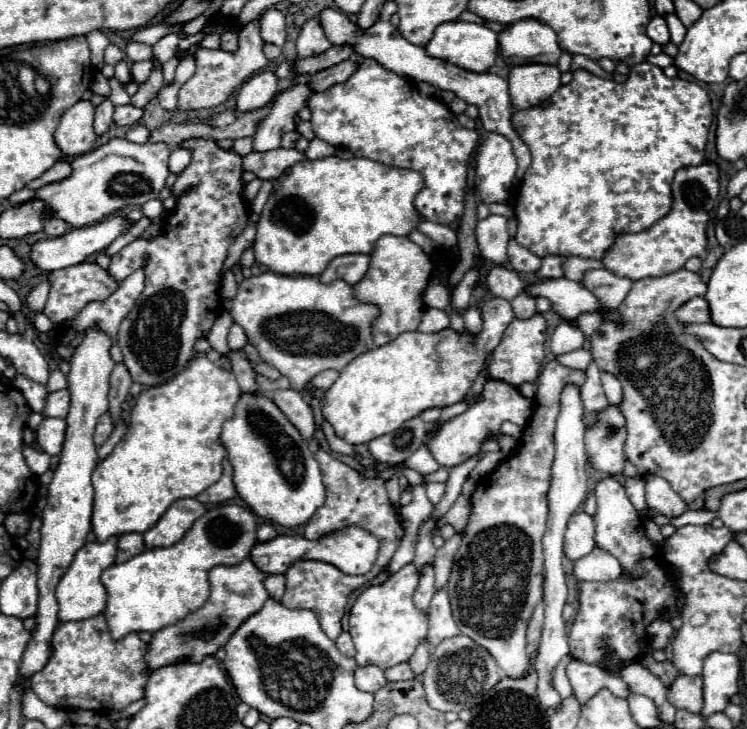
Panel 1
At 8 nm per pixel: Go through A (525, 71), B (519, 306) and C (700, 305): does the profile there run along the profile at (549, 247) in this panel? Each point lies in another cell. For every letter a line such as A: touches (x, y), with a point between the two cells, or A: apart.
A: touches (539, 104)
B: apart
C: apart

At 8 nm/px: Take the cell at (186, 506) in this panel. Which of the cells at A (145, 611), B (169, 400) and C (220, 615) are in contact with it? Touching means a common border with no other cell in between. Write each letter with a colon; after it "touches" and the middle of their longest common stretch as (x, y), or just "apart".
A: touches (182, 537)
B: touches (166, 510)
C: apart

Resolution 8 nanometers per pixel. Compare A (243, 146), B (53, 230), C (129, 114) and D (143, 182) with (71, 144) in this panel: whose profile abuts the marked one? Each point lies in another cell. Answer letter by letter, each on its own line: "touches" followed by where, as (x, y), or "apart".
A: apart
B: apart
C: apart
D: touches (81, 154)

